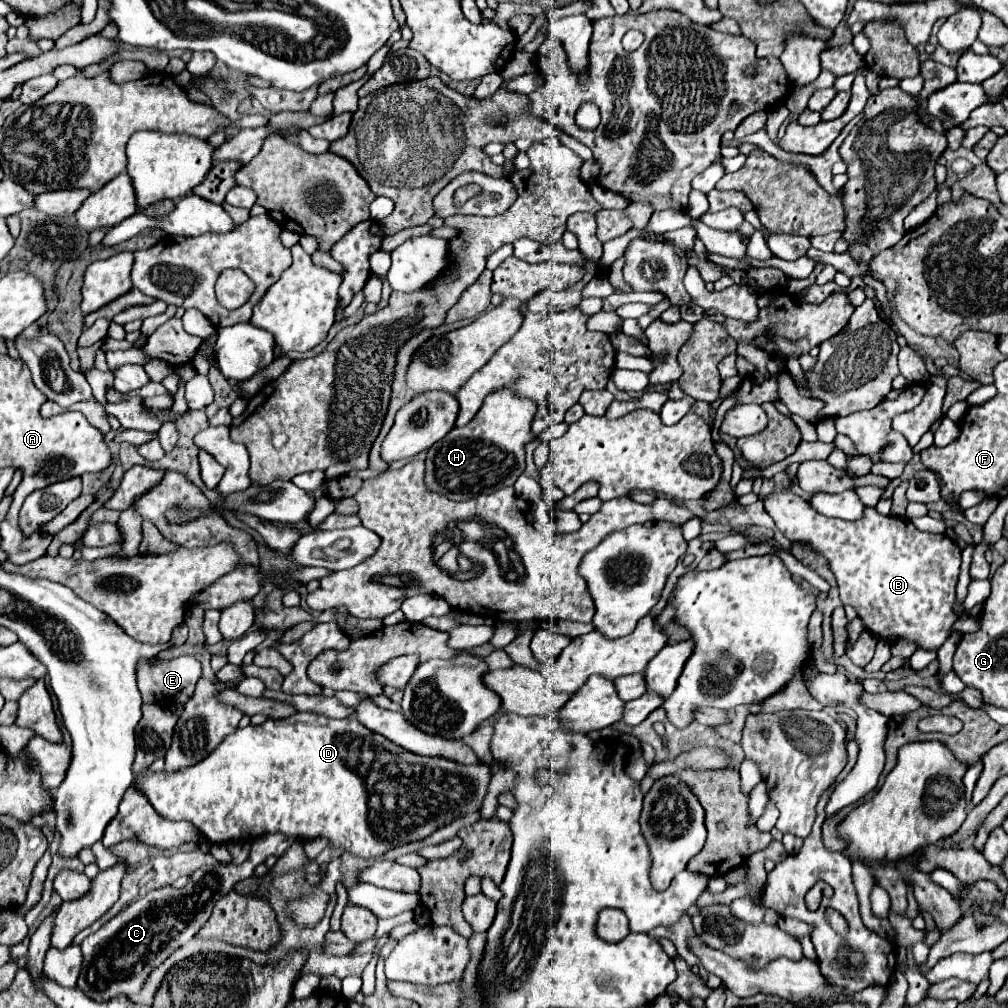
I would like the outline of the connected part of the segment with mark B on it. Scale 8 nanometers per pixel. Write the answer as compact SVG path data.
M793 492L769 494L765 500L765 510L775 520L775 526L785 534L785 538L793 544L803 544L813 552L827 558L831 572L837 578L839 594L843 604L855 608L859 618L875 638L883 638L887 642L909 640L915 642L917 648L923 650L939 650L939 646L951 636L955 622L959 620L955 612L957 604L957 578L961 566L961 548L945 534L929 534L917 530L909 520L897 516L883 516L877 508L865 508L863 520L841 520L827 518L811 508L811 504L799 498Z

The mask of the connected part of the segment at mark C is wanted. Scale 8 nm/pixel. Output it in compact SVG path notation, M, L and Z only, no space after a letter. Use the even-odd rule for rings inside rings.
M267 834L251 844L251 852L243 864L231 862L203 866L193 872L191 882L185 888L175 888L167 884L149 890L145 896L129 904L115 918L105 922L97 932L89 934L81 942L83 964L77 986L97 1002L105 1002L115 996L139 994L147 976L197 934L197 930L211 916L217 900L231 892L235 882L253 876L257 864L265 862L267 856L279 856L293 842L295 840L289 836Z

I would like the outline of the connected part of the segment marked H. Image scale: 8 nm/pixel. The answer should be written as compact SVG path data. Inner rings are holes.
M509 388L491 392L467 426L455 426L443 440L427 450L425 486L457 502L513 486L525 470L525 444L533 440L531 422L535 410L535 402L513 396Z

